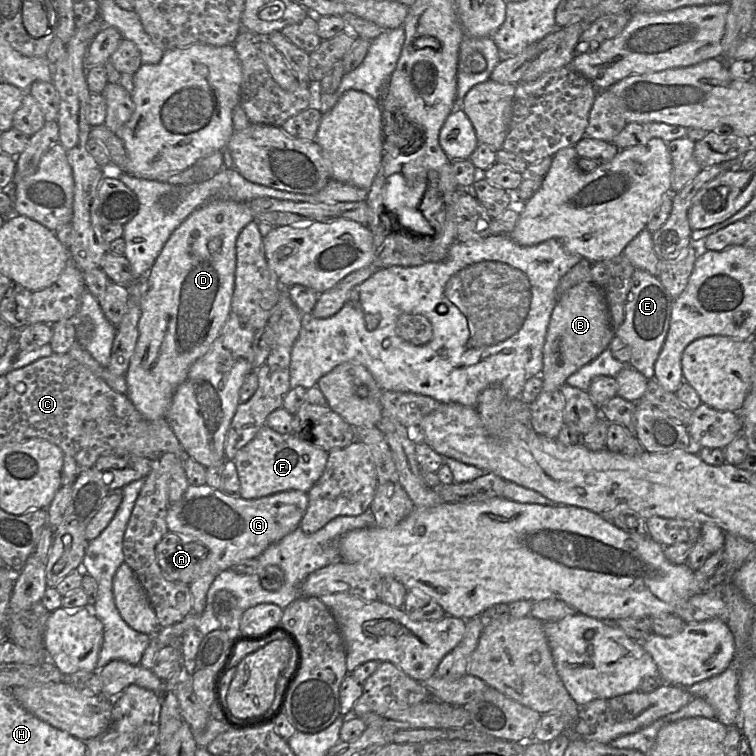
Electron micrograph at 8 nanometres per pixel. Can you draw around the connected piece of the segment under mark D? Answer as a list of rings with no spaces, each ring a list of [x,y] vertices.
[[[210,200],[193,211],[172,233],[163,249],[159,253],[145,279],[147,291],[141,300],[141,315],[138,322],[138,339],[133,355],[130,359],[128,369],[125,373],[127,383],[126,395],[146,419],[155,420],[165,418],[172,397],[177,387],[185,381],[191,365],[203,356],[210,348],[213,341],[218,337],[225,321],[231,312],[231,300],[234,290],[235,269],[236,269],[236,240],[242,229],[253,221],[253,215],[248,202]]]

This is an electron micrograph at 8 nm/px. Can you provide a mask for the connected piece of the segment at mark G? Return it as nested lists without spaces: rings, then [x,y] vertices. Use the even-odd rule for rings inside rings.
[[[207,484],[191,486],[181,499],[167,507],[166,525],[170,532],[193,538],[206,548],[201,576],[189,584],[192,611],[201,614],[206,594],[215,577],[245,559],[257,558],[269,545],[294,531],[308,504],[307,492],[289,490],[257,499],[232,497]]]

